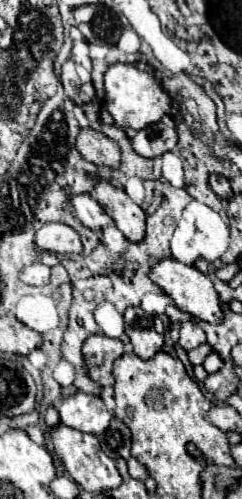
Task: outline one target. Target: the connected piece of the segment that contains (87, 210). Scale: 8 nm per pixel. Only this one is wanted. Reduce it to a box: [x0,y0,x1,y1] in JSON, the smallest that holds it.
[74,193,114,231]

